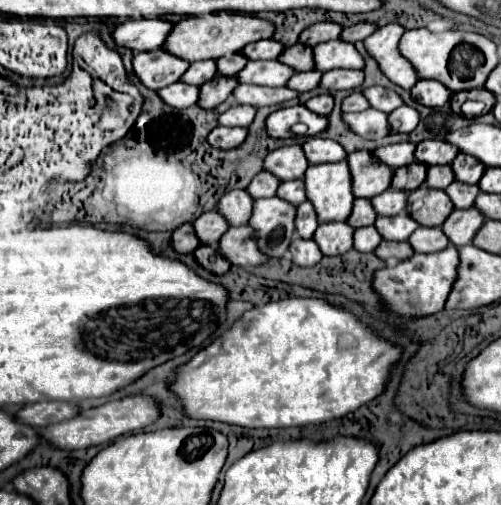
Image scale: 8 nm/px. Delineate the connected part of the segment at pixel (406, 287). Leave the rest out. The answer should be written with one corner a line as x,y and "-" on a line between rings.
455,245
445,247
439,253
415,253
411,259
401,261
397,267
381,269
375,273
373,289
381,299
397,313
407,317
423,317
437,313
445,307
445,299
457,281
459,269
459,251

